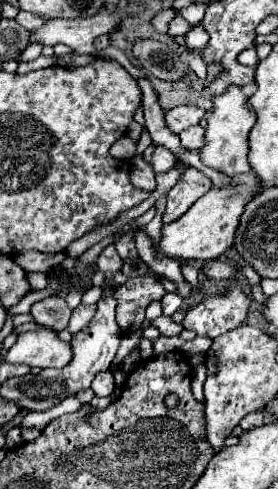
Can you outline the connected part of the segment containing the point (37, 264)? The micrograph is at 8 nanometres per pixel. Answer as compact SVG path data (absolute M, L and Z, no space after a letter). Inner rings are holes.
M30 250L30 252L20 252L16 256L16 264L20 264L28 272L46 272L46 270L58 266L64 258L66 258L64 252L50 256L50 254L42 254L42 252Z

